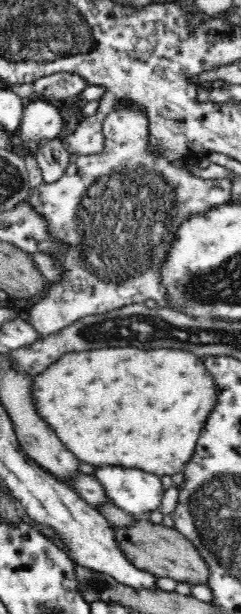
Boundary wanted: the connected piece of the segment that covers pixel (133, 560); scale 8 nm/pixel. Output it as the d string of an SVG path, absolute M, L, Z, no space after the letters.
M132 514L135 522L129 526L115 526L107 522L111 529L111 537L115 541L115 547L119 553L135 568L155 576L167 576L179 582L191 584L206 584L207 566L202 556L191 541L183 538L183 535L175 531L173 527L164 526L162 523L151 522L148 516Z

